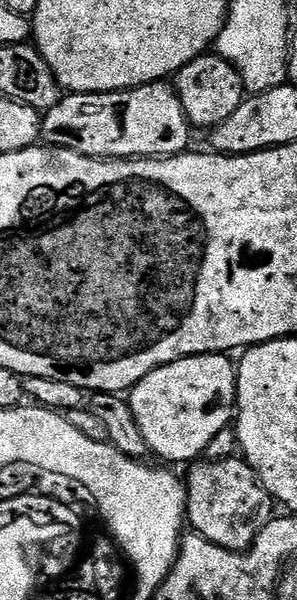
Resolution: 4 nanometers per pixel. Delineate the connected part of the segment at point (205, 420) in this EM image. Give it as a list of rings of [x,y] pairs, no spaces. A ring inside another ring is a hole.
[[[203,353],[197,357],[183,357],[174,363],[150,371],[146,379],[142,379],[131,389],[127,403],[134,411],[134,419],[138,419],[138,427],[142,427],[142,435],[146,435],[149,450],[164,460],[161,462],[192,463],[203,458],[218,431],[227,429],[233,424],[237,408],[236,365],[232,359],[223,353]]]

